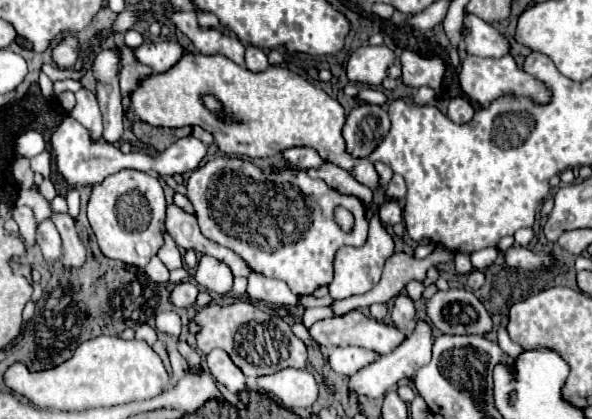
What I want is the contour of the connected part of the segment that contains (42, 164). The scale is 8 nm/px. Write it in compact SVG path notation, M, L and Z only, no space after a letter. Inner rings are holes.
M41 152L39 156L31 158L29 162L31 162L31 170L33 170L33 172L39 172L43 178L49 176L49 172L51 172L51 158L49 158L49 152Z

